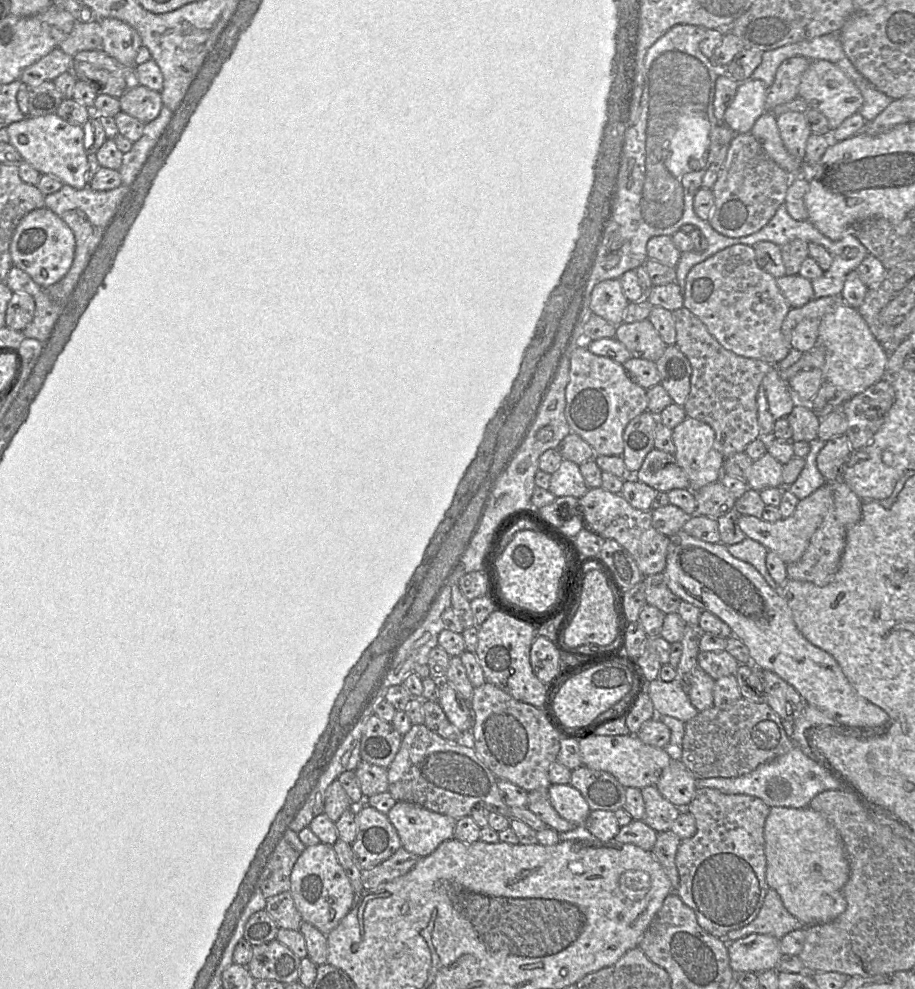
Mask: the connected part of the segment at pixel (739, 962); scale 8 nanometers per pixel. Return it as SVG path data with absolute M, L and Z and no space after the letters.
M750 934L728 943L730 966L734 973L776 970L783 956L780 941L769 935Z

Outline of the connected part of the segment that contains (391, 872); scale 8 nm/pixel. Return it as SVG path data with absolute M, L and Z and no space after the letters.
M401 847L390 858L375 867L361 871L364 889L372 889L407 874L420 857Z

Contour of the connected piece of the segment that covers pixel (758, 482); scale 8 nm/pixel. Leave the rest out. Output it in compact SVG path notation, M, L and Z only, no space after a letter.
M766 452L753 462L746 484L749 489L758 492L769 488L782 488L782 469L783 464Z

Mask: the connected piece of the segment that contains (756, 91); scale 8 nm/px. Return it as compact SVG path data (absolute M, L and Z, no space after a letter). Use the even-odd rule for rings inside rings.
M761 80L738 84L732 103L724 114L724 123L736 134L750 132L755 121L766 111L768 87Z

